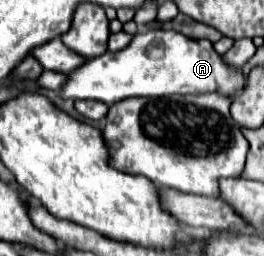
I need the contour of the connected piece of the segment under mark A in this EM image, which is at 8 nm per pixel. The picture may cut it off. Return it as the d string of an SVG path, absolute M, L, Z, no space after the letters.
M151 30L135 34L131 44L121 52L105 52L95 60L87 60L69 74L67 84L59 92L71 100L101 100L107 106L131 96L173 96L173 94L207 94L219 92L233 98L245 88L245 76L223 62L209 40L193 40L173 30Z

